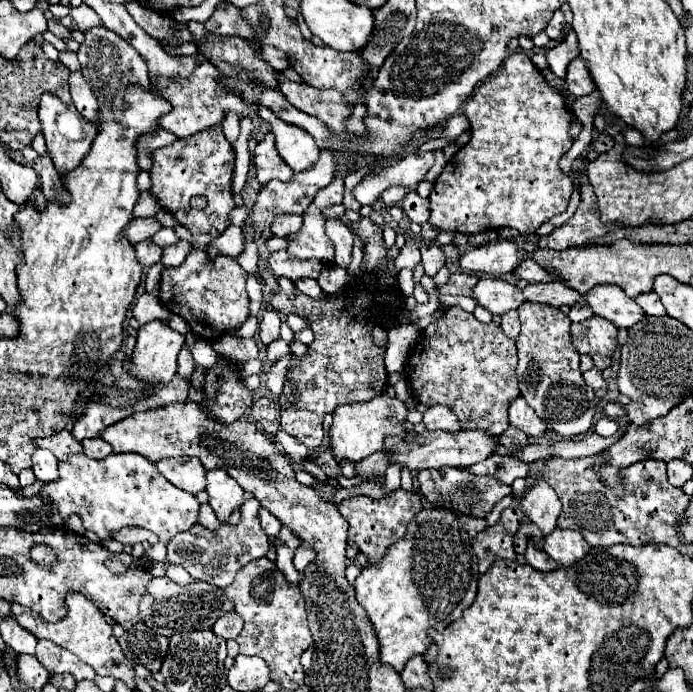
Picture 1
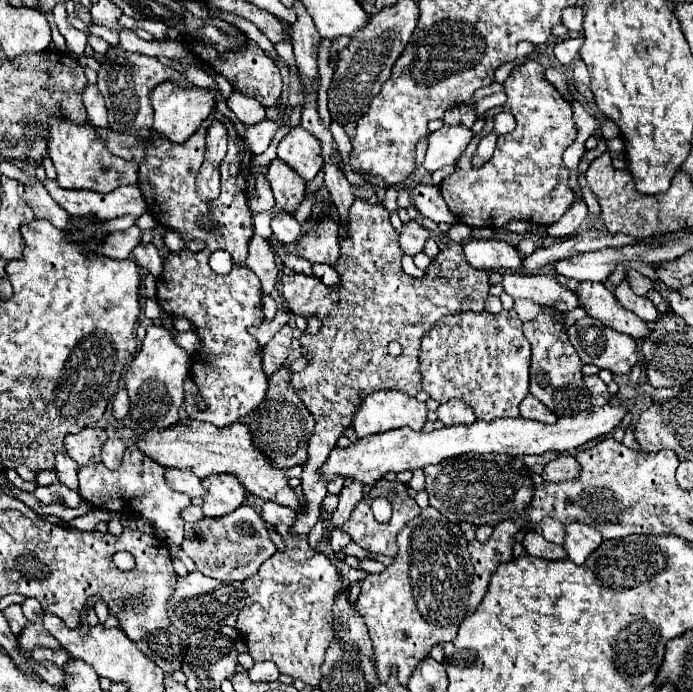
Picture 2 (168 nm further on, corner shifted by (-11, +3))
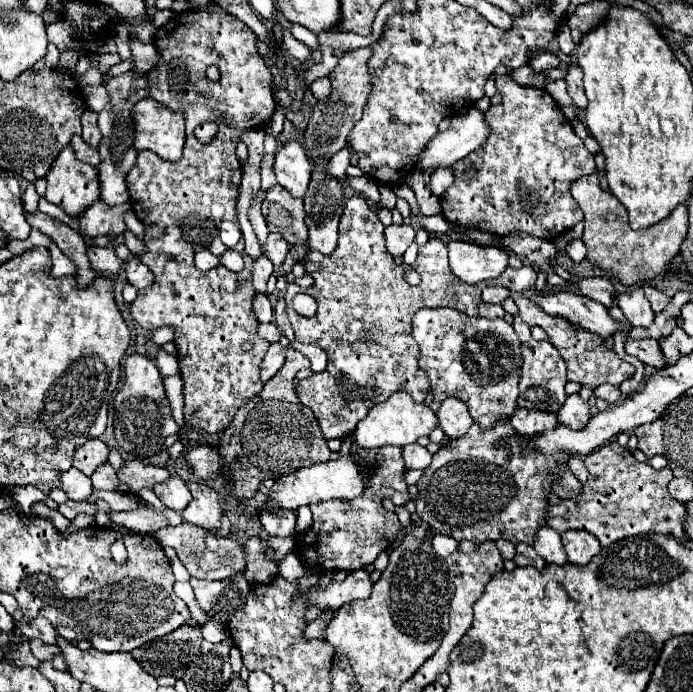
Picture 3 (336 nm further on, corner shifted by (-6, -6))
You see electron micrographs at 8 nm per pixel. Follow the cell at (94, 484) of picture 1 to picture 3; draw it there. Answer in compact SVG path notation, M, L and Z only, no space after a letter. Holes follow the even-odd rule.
M128 461L124 467L118 471L120 483L128 485L128 489L136 495L142 487L154 487L156 483L162 483L170 479L170 471L164 467L154 467L154 465L144 465L140 461Z

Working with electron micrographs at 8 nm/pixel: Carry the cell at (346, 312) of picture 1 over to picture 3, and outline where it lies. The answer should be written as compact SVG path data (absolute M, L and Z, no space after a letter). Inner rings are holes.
M360 195L350 197L344 207L338 247L330 255L310 251L306 257L306 273L314 279L314 285L306 293L318 303L316 315L308 319L292 309L292 295L304 293L304 289L294 283L286 287L284 301L296 341L318 345L328 355L328 367L322 373L312 373L302 379L298 387L298 399L314 411L326 439L342 439L354 433L356 423L368 415L370 407L378 401L386 401L396 391L408 391L416 403L426 399L430 379L426 379L426 373L418 367L418 345L410 335L412 317L418 309L452 307L468 317L476 317L484 287L498 285L510 291L528 291L536 283L534 267L524 265L520 269L508 267L490 283L466 285L450 271L448 249L438 237L432 237L420 247L418 261L412 265L396 265L384 247L384 225ZM408 269L420 273L420 285L412 287L404 281Z

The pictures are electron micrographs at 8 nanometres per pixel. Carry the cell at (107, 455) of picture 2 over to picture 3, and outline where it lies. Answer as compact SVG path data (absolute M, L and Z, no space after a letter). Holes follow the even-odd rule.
M104 463L102 467L98 467L92 475L92 485L94 489L106 489L106 491L116 491L120 481L116 477L116 471L110 463Z

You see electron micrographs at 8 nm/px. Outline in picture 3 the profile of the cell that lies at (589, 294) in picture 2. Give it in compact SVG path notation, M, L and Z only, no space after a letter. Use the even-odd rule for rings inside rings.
M634 339L626 341L626 353L640 359L644 365L650 365L654 369L660 369L666 365L662 359L662 351L658 347L656 339Z

